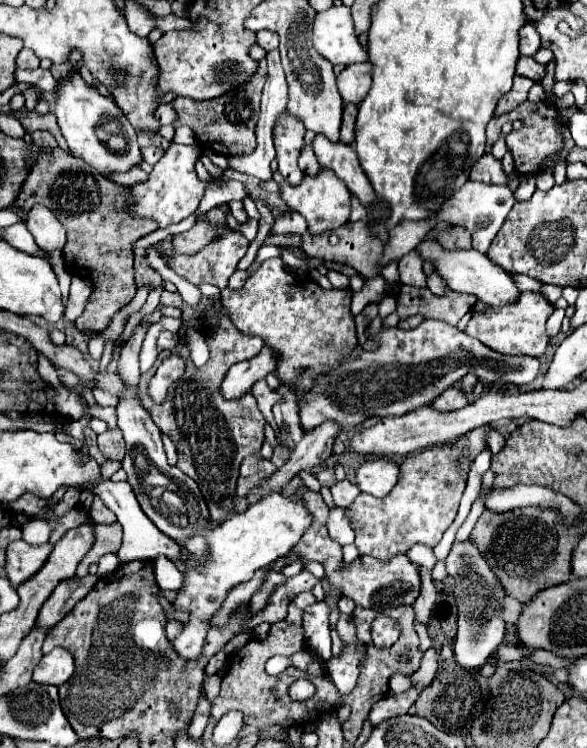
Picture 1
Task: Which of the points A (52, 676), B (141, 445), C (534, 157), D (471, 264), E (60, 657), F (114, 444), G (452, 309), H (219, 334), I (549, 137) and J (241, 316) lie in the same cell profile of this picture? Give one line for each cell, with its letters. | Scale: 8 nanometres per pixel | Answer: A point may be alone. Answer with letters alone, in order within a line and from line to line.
A E
B
C I
D
F
G
H
J

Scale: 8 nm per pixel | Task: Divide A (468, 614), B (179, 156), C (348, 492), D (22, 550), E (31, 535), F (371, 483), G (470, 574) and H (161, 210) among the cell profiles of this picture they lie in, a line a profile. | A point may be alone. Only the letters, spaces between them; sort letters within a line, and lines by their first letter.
A G
B H
C
D
E
F

